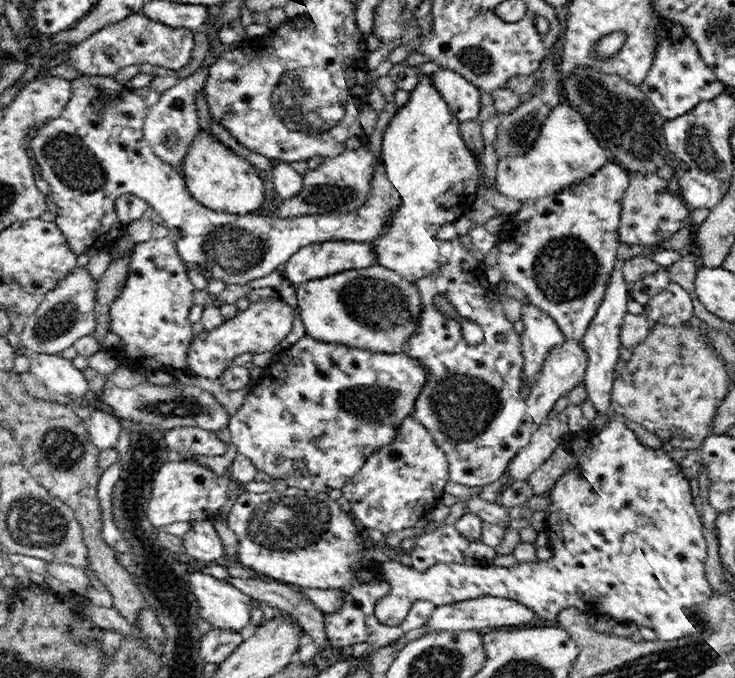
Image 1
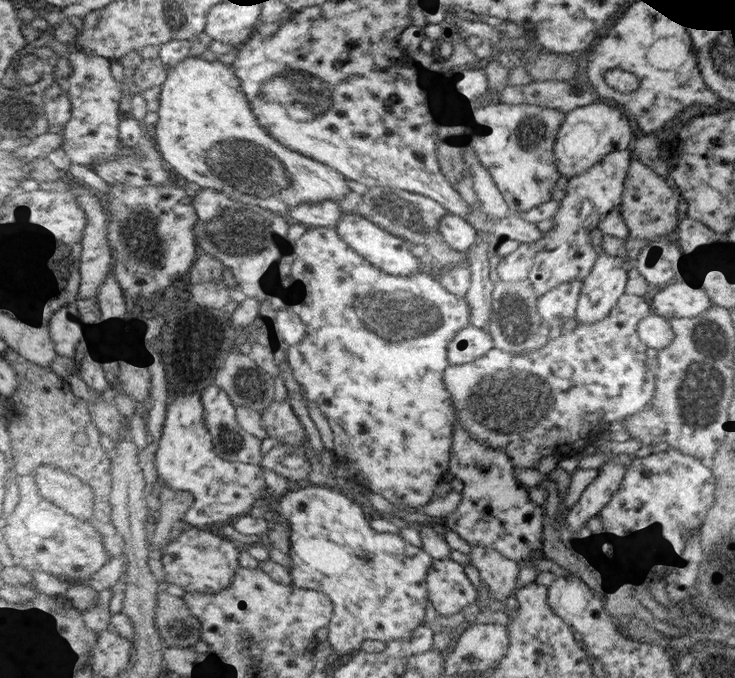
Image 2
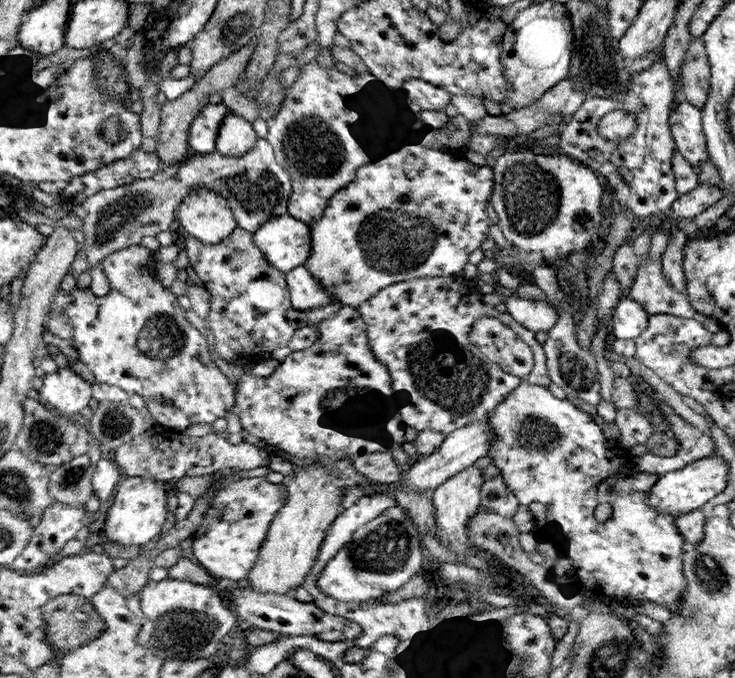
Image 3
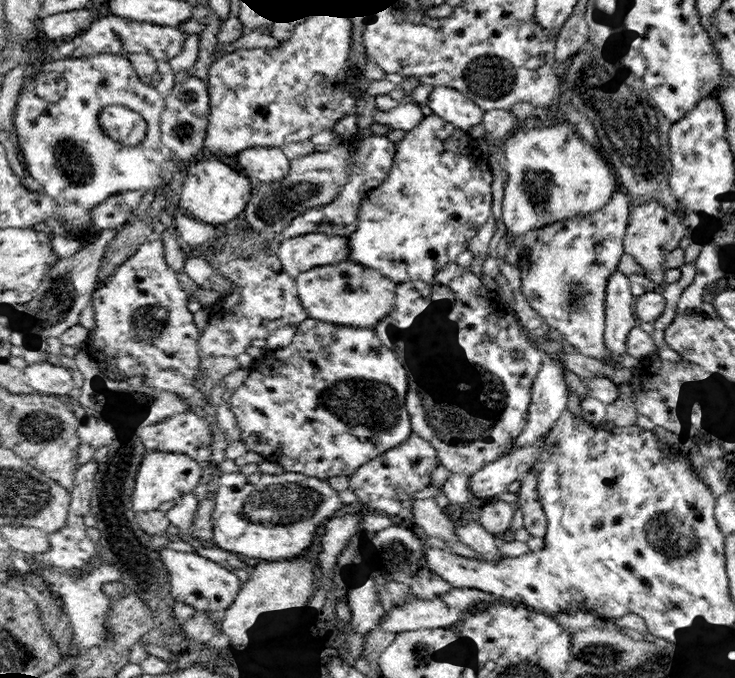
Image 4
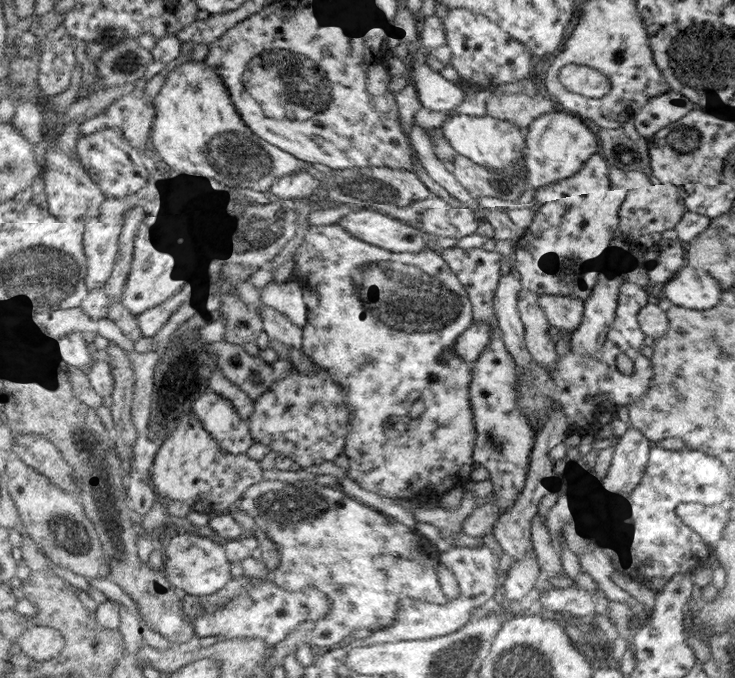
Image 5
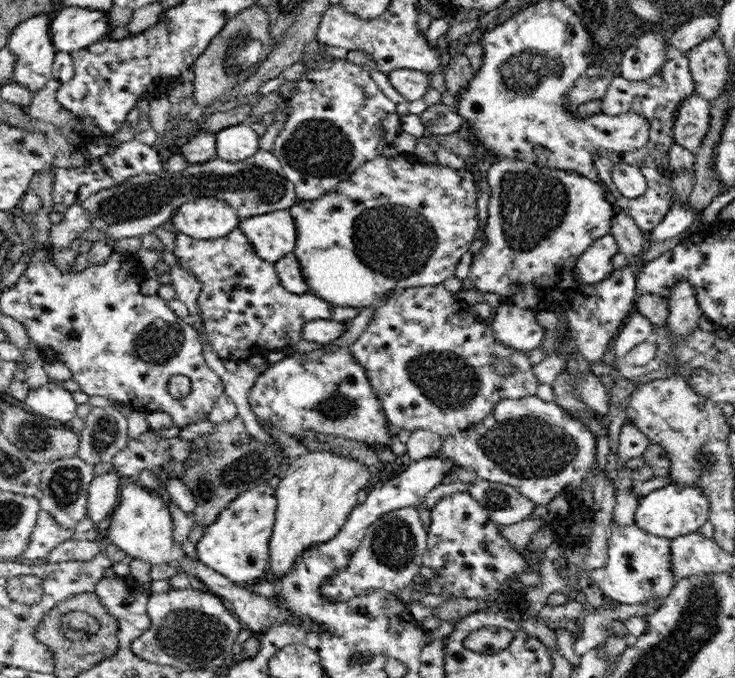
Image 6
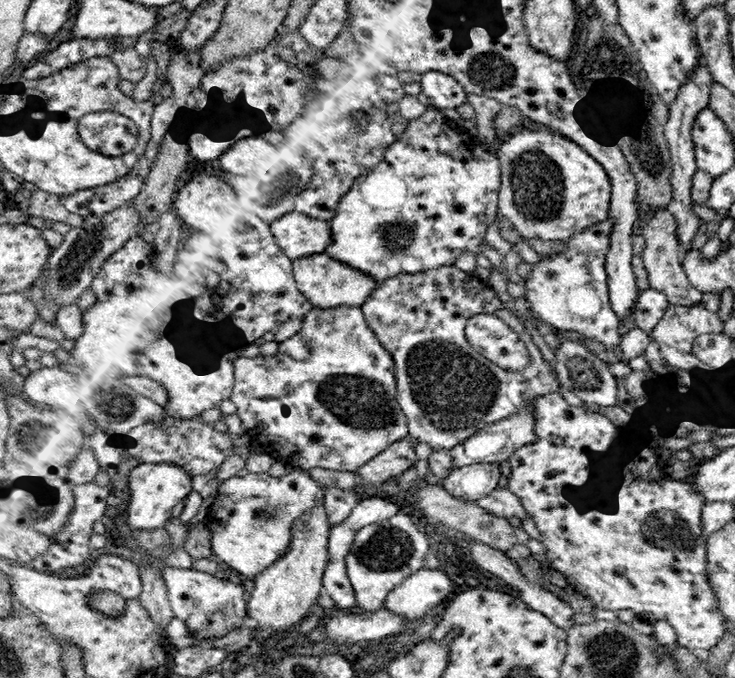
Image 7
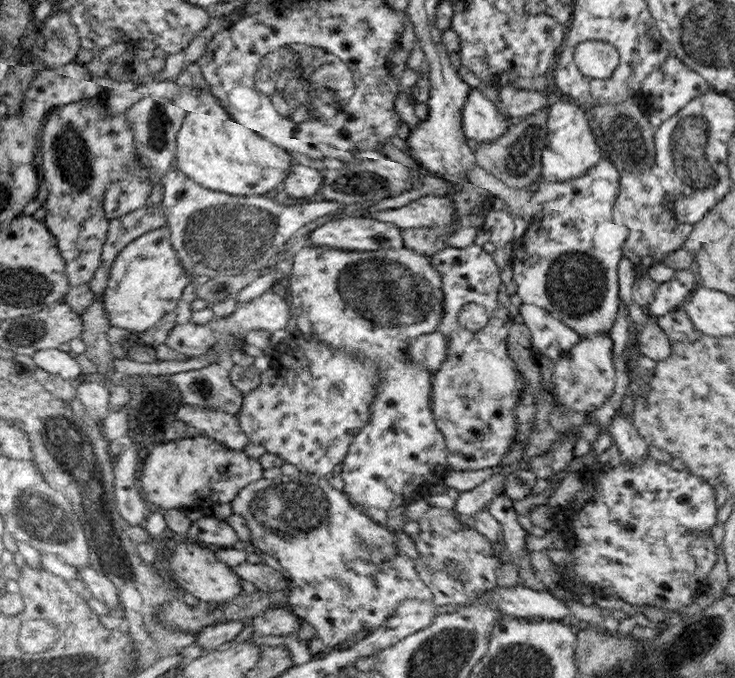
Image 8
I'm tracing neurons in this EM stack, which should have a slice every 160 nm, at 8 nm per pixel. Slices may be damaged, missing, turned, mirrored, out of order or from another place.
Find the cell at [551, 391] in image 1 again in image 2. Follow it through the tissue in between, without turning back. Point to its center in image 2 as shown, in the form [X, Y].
[607, 282]

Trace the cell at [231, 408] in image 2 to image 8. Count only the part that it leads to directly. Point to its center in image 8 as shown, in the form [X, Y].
[221, 426]

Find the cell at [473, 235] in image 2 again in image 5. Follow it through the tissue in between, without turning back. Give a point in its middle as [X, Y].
[456, 219]

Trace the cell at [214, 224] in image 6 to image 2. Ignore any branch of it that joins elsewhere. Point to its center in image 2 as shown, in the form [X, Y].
[208, 135]

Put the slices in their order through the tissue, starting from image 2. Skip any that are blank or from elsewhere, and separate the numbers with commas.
2, 5, 8, 1, 4, 7, 3, 6

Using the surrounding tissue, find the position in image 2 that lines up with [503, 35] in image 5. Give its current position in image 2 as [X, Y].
[530, 26]

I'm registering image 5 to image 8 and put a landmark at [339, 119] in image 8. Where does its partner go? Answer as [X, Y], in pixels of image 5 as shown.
[324, 121]

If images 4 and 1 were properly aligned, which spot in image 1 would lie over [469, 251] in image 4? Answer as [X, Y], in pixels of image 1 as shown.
[458, 233]

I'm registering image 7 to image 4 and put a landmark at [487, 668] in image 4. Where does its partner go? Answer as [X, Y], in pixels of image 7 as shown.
[483, 659]

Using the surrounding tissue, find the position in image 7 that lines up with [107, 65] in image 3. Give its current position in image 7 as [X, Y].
[102, 70]

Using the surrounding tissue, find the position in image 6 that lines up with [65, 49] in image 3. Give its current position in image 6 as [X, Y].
[61, 47]

